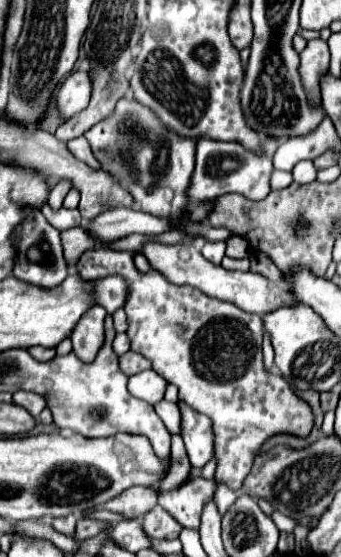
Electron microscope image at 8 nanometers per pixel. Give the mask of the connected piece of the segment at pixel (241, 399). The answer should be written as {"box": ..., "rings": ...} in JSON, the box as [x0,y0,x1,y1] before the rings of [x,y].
{"box":[78,248,314,490],"rings":[[[96,248],[96,252],[88,252],[82,258],[82,264],[78,272],[84,280],[114,274],[126,280],[128,296],[124,310],[128,316],[130,350],[146,356],[166,382],[178,386],[180,400],[212,420],[216,482],[238,490],[268,438],[278,434],[310,436],[314,428],[310,404],[296,396],[280,374],[268,372],[264,366],[260,316],[210,298],[188,284],[172,284],[154,268],[140,272],[134,266],[132,252]]]}

